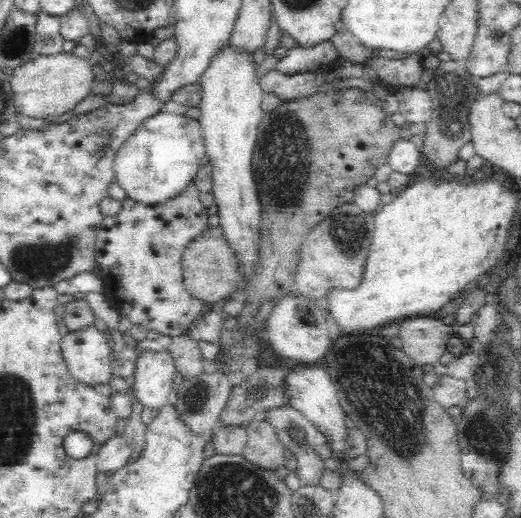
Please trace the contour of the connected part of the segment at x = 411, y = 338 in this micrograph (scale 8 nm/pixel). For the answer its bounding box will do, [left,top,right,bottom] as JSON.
[398,315,454,365]

